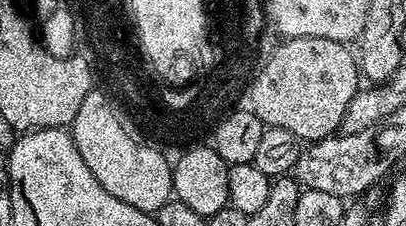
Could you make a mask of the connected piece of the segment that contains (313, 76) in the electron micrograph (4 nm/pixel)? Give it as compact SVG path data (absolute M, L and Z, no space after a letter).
M316 38L311 40L294 41L293 44L285 45L277 56L270 61L269 67L265 68L265 72L261 73L261 78L256 79L247 88L247 95L249 94L248 107L261 120L262 124L274 128L275 126L283 126L283 130L291 130L291 134L295 134L297 139L302 142L312 142L315 140L322 140L328 136L334 135L340 129L343 118L347 114L347 106L351 102L351 98L359 90L359 60L356 55L353 56L348 52L346 45L339 40L332 40L331 38Z

